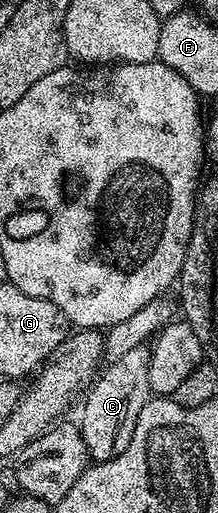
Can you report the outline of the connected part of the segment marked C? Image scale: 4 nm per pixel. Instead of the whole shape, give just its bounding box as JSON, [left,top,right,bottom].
[78,344,150,462]

